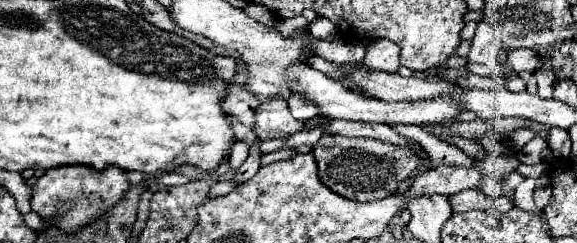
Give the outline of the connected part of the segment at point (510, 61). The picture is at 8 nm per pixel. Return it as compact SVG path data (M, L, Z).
M514 48L514 50L508 50L506 64L516 72L524 72L524 70L526 72L534 72L536 66L538 66L538 58L528 48Z

